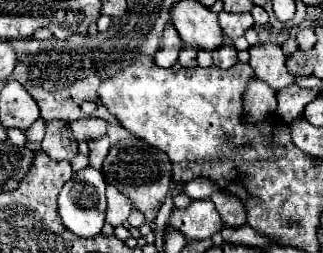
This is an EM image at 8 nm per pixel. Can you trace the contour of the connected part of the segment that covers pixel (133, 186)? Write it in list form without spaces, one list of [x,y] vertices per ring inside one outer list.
[[[128,136],[110,148],[102,166],[102,174],[106,184],[116,186],[132,202],[132,206],[144,214],[146,222],[156,220],[158,210],[170,190],[170,162],[164,152],[156,152],[136,136]]]

